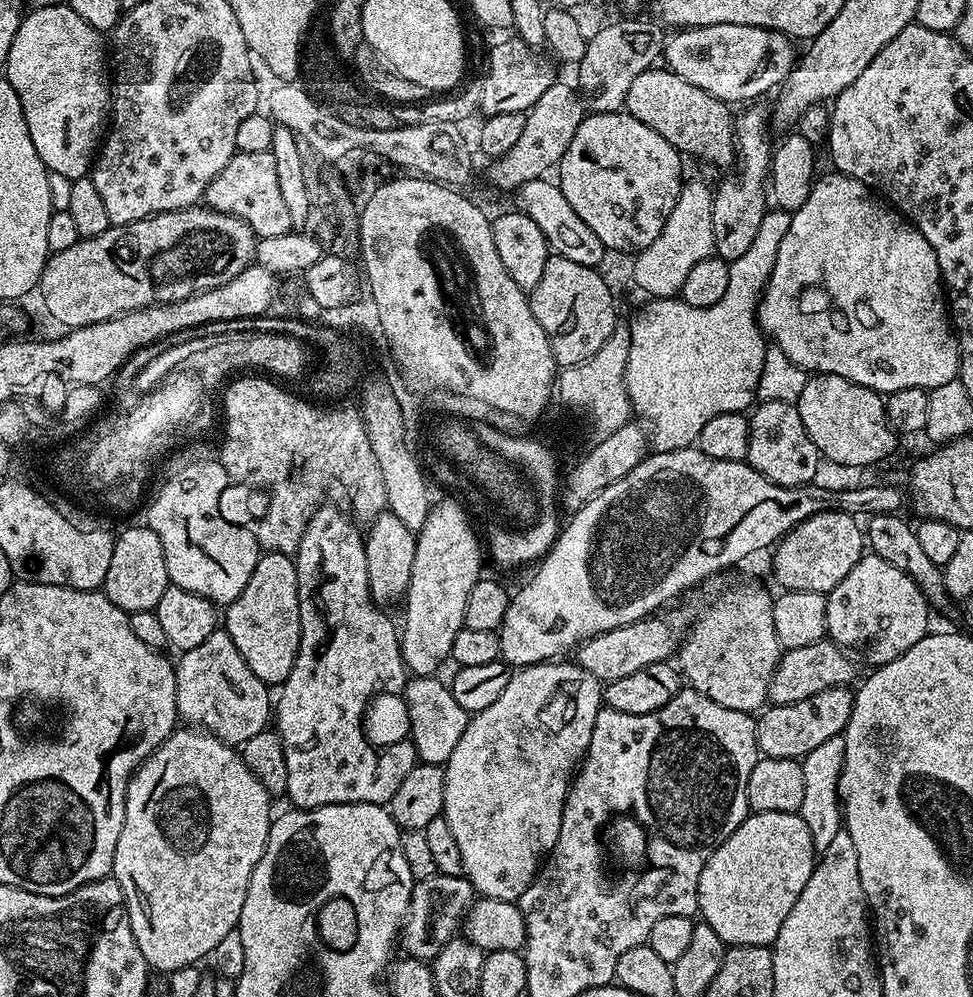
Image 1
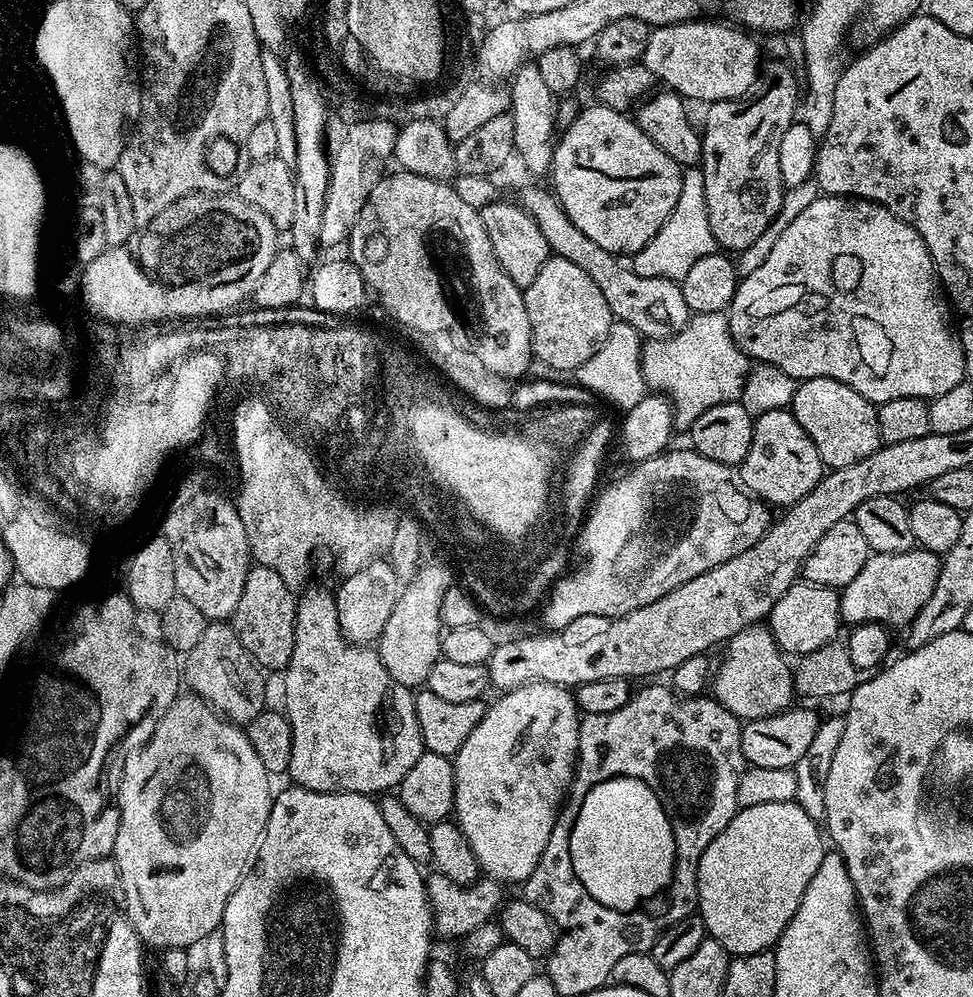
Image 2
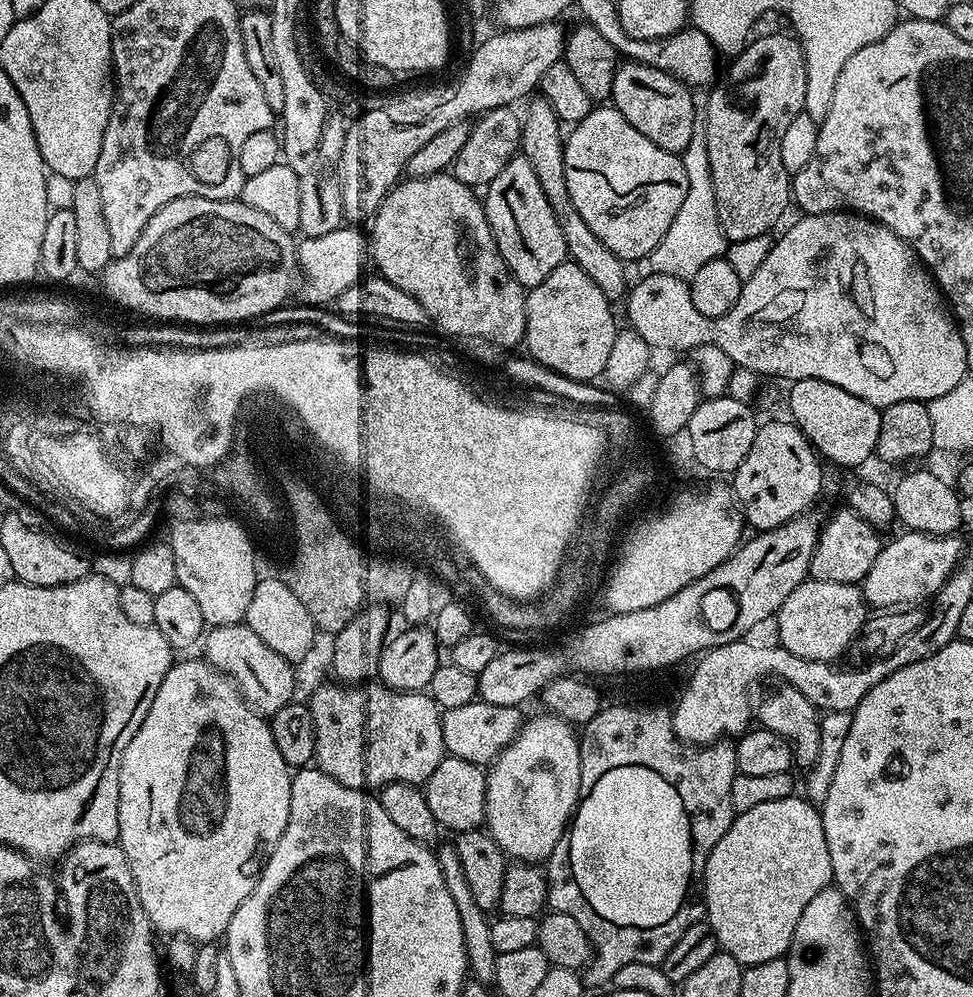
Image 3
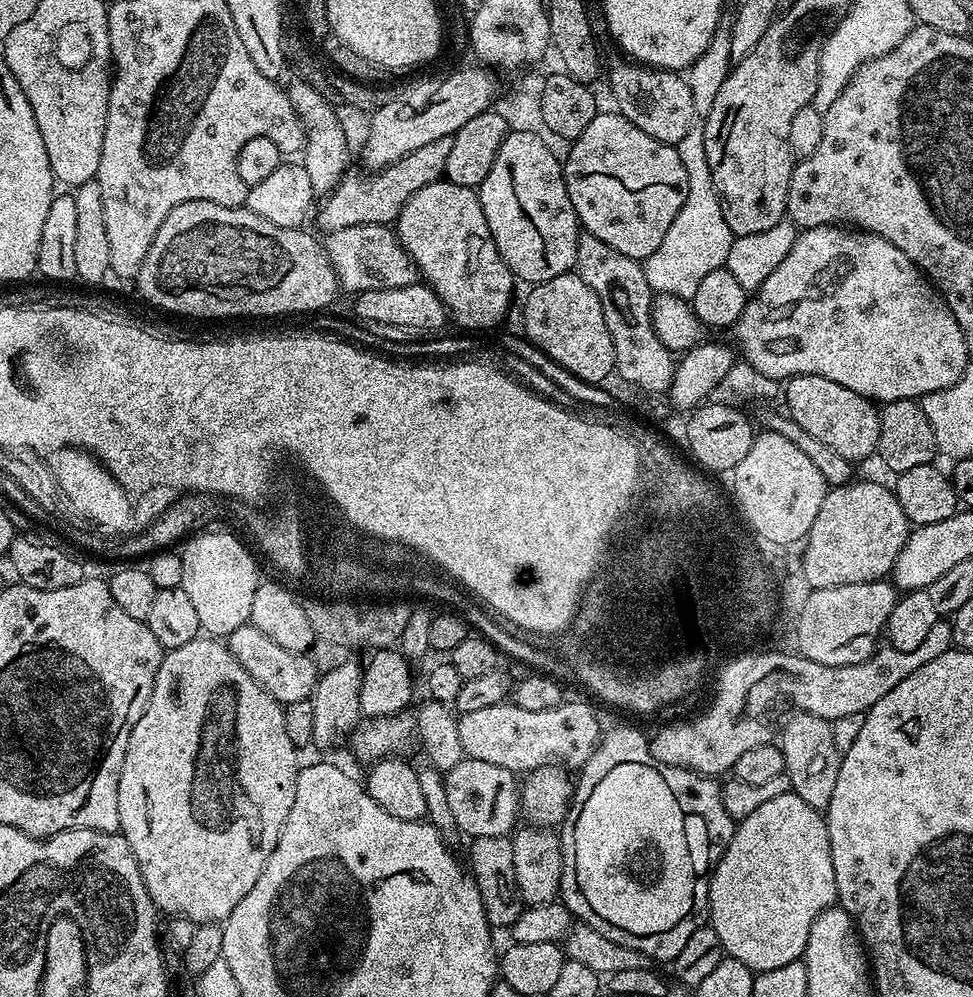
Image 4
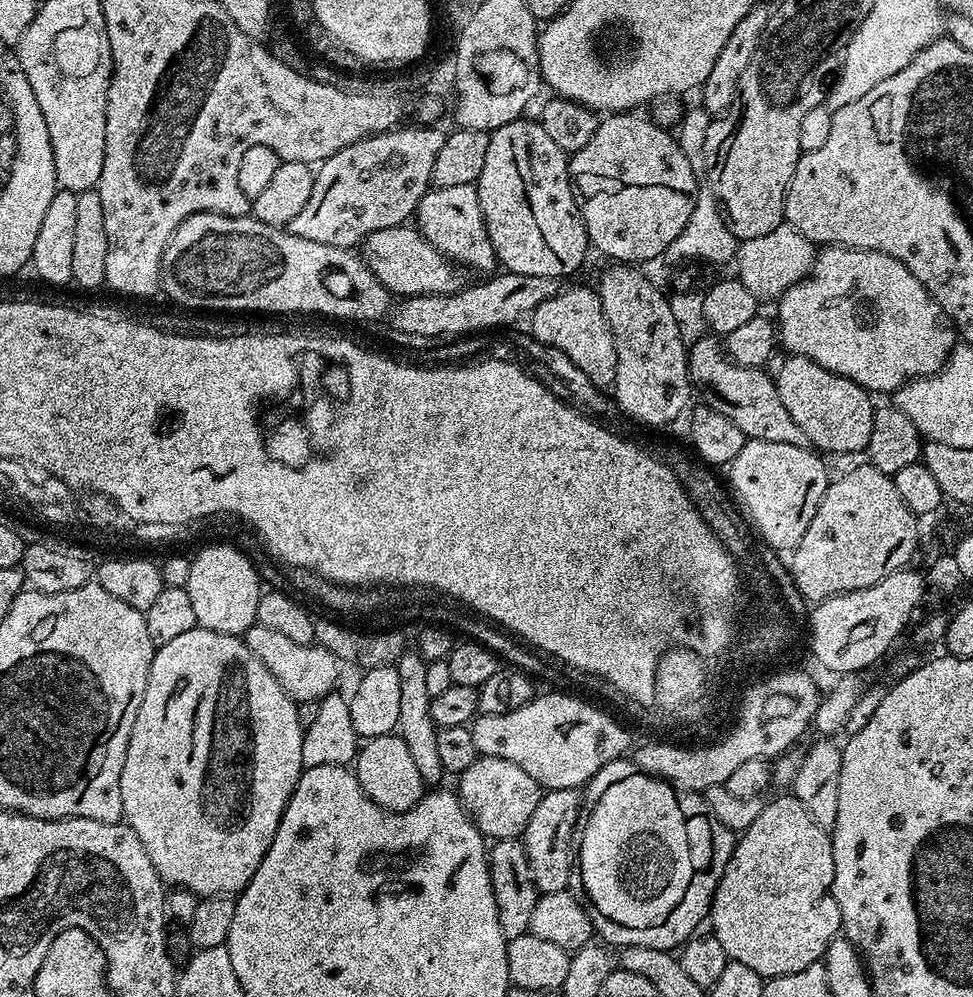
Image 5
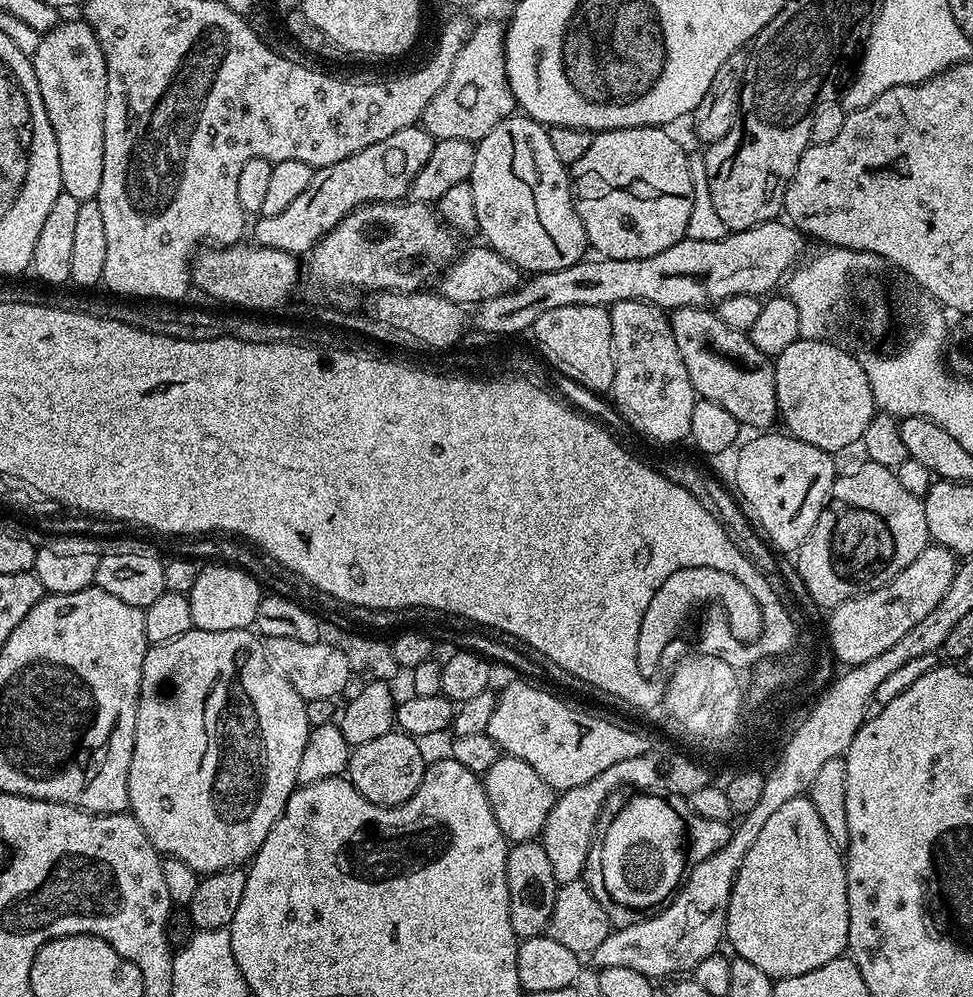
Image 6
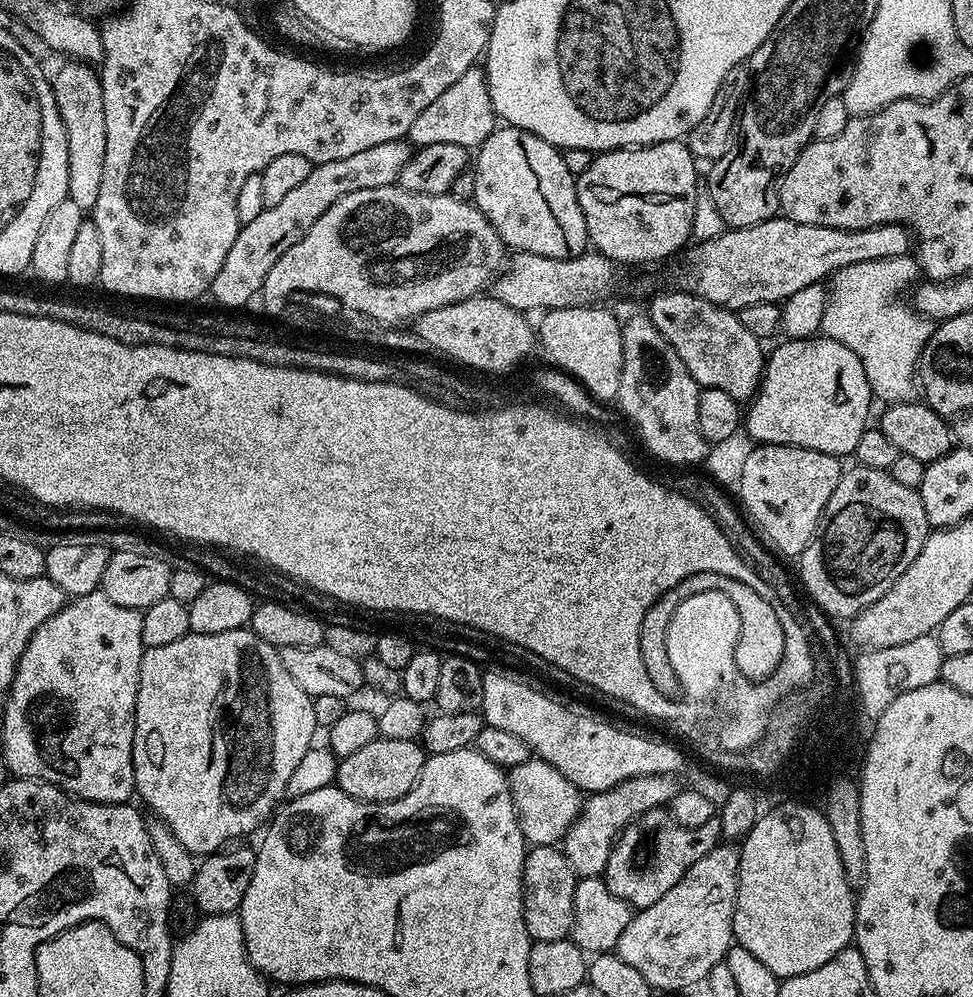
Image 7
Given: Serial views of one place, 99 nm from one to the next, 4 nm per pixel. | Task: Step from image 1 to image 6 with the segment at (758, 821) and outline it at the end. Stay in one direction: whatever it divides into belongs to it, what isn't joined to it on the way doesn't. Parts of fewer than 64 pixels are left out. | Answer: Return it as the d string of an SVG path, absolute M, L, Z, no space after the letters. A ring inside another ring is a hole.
M807 795L798 798L790 798L790 802L784 803L769 820L766 826L762 826L754 846L750 846L750 851L746 853L746 858L742 858L742 866L736 875L736 881L730 894L728 903L728 913L726 914L726 926L724 935L727 943L732 943L735 955L741 960L751 962L753 966L758 966L762 974L771 976L773 981L794 978L798 974L810 974L810 970L818 970L818 966L826 966L826 962L841 959L845 955L848 946L848 935L850 934L850 906L848 905L848 883L846 882L846 860L841 849L830 842L830 834L826 834L826 826L822 826L822 818L818 818L818 810L814 810L812 801Z

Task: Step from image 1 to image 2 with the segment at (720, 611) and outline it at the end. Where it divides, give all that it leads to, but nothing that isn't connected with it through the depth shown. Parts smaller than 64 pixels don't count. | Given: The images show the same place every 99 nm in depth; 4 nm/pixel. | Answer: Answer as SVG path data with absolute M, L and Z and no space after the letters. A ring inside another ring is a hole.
M753 626L734 634L726 642L728 653L720 668L715 669L711 681L714 698L723 708L730 710L737 720L747 722L773 716L793 707L793 669L788 666L785 653L781 652L767 626Z

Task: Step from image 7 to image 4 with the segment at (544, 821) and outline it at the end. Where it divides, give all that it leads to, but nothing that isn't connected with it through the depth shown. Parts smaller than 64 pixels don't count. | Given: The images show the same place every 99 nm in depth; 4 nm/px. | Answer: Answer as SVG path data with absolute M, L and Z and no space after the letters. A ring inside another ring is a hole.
M467 758L458 762L450 771L443 773L447 805L450 806L454 821L465 837L508 836L517 827L520 810L520 790L517 773L506 770L502 766L494 766L494 762L478 762Z

